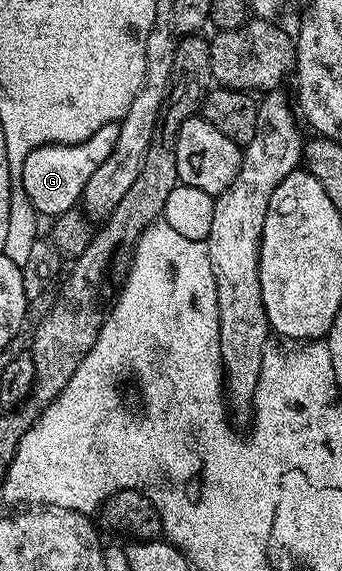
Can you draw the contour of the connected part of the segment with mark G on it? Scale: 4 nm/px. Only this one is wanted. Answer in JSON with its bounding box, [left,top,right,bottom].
[22,121,119,219]

